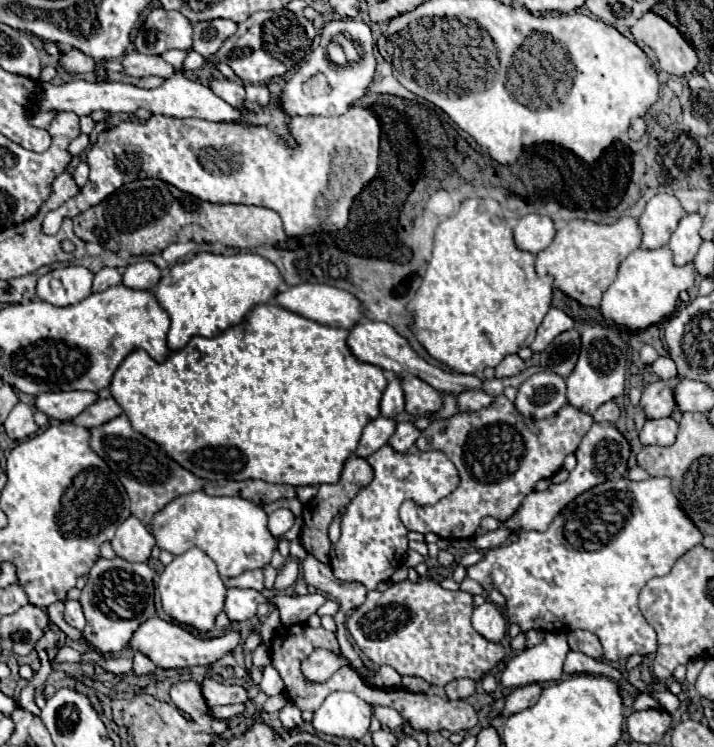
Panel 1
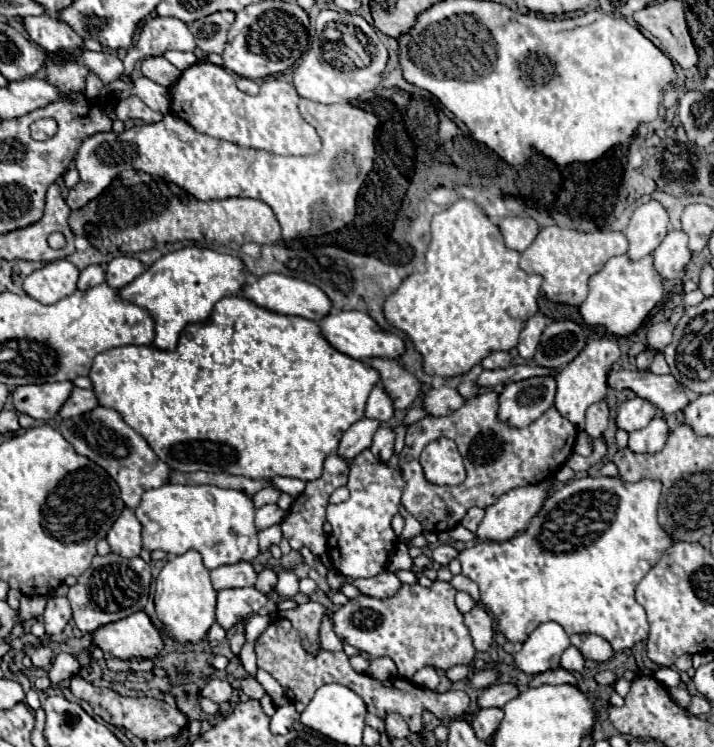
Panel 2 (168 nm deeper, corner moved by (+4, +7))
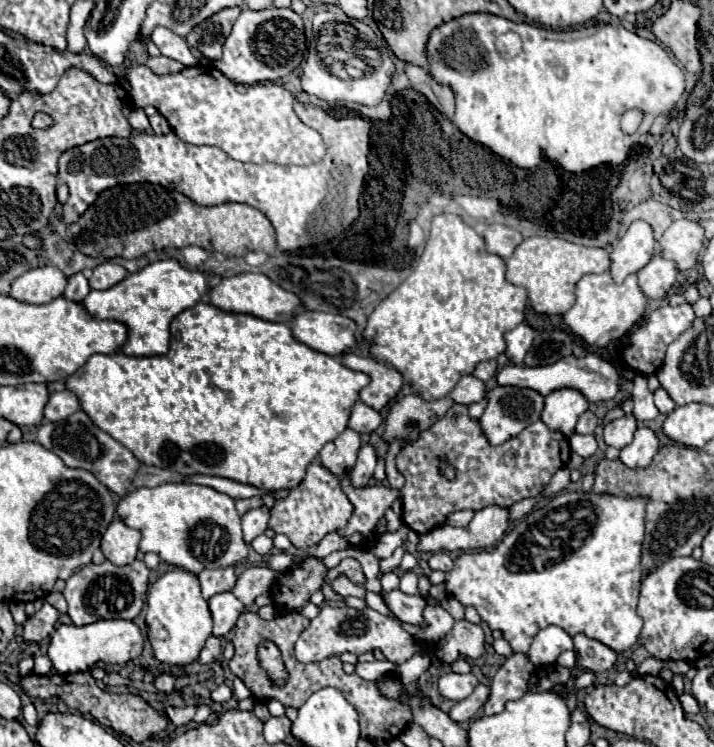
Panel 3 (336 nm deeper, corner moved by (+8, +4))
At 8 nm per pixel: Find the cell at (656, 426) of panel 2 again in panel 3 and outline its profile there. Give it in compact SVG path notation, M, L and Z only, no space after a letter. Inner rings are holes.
M639 428L629 446L621 450L619 460L627 468L647 468L659 450L659 440L651 428Z

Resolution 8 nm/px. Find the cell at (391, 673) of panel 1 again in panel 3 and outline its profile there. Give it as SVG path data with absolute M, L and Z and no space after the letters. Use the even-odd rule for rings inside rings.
M375 660L375 662L357 662L355 664L355 674L361 676L363 680L377 680L385 674L393 674L395 666L387 660Z

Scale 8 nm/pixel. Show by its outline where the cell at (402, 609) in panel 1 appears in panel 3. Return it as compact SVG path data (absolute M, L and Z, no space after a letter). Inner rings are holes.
M327 604L321 606L319 616L311 620L311 626L299 636L295 644L295 656L301 662L319 662L329 656L341 656L343 652L365 654L375 650L381 650L389 662L401 664L417 652L417 644L411 640L411 634L407 634L401 628L397 618L383 616L371 608L363 608L363 610L355 610L347 606L331 608Z

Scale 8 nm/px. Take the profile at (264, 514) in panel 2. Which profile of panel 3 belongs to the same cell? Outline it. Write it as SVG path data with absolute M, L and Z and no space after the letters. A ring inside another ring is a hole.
M261 506L255 510L249 510L247 514L241 516L241 526L243 526L243 540L249 544L253 538L265 532L269 522L269 508Z

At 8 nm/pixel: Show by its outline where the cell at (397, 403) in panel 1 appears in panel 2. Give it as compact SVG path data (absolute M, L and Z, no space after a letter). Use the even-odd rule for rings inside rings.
M377 383L369 395L369 401L365 407L365 417L371 417L371 419L385 423L391 419L391 415L393 415L393 401L387 395L387 391L383 389L383 385Z

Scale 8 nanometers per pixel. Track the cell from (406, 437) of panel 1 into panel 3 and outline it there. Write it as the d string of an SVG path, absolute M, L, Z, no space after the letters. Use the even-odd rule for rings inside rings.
M365 444L361 450L359 450L359 456L357 456L357 464L353 466L353 470L347 474L351 484L355 488L361 488L361 486L367 486L371 476L373 476L373 470L375 470L375 464L377 464L377 456L375 456L375 448L371 448L369 444Z

